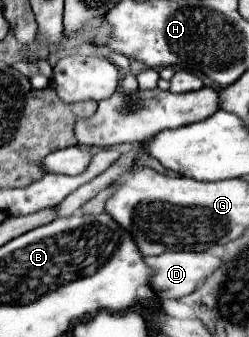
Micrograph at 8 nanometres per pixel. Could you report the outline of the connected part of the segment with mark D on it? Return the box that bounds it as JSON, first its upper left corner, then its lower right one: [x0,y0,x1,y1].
[146,252,222,298]

